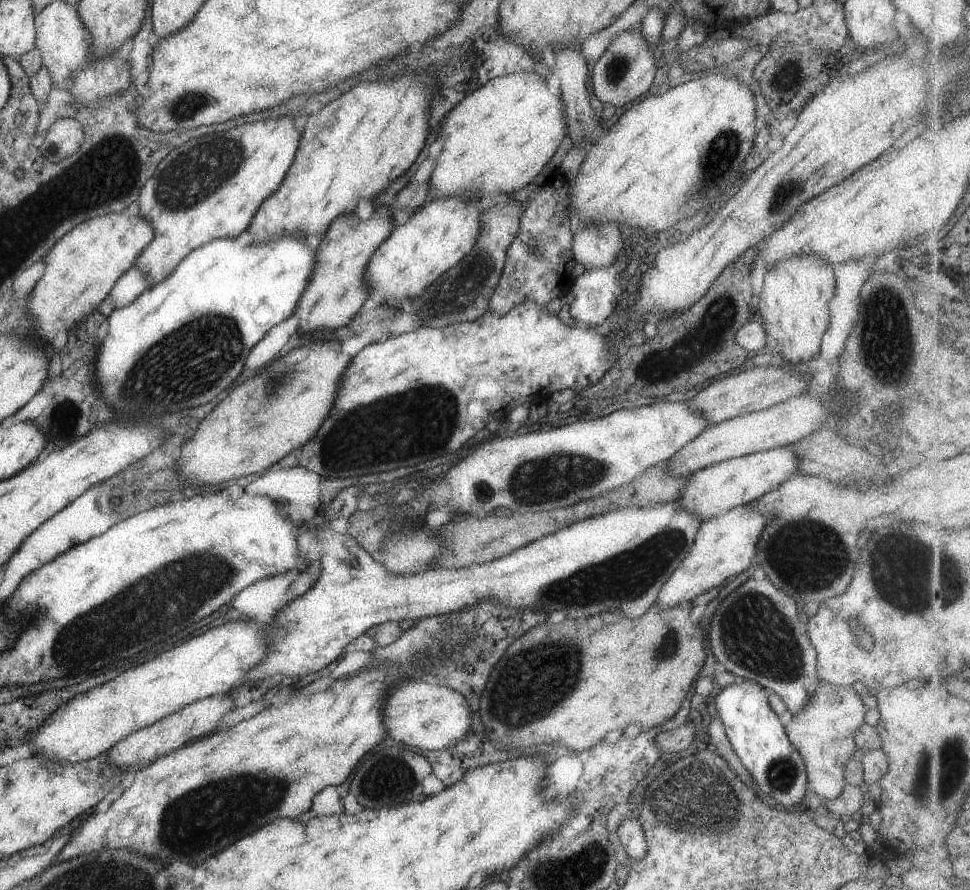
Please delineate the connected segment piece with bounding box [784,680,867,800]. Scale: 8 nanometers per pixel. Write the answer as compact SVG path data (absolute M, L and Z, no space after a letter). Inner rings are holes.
M818 680L805 706L794 712L789 723L784 726L789 742L804 762L807 787L824 800L839 796L846 785L845 765L856 750L854 736L858 727L864 724L863 715L867 710L861 703L861 696L851 687L838 687Z

